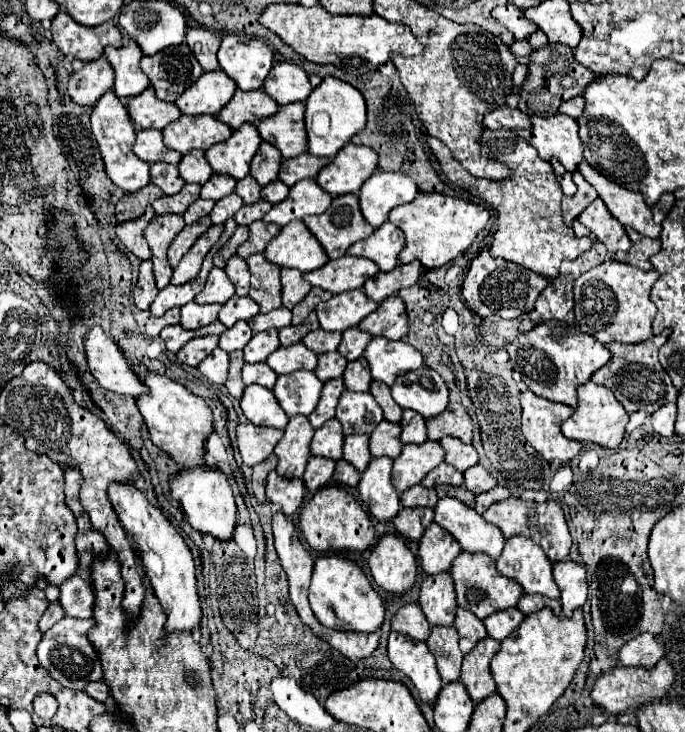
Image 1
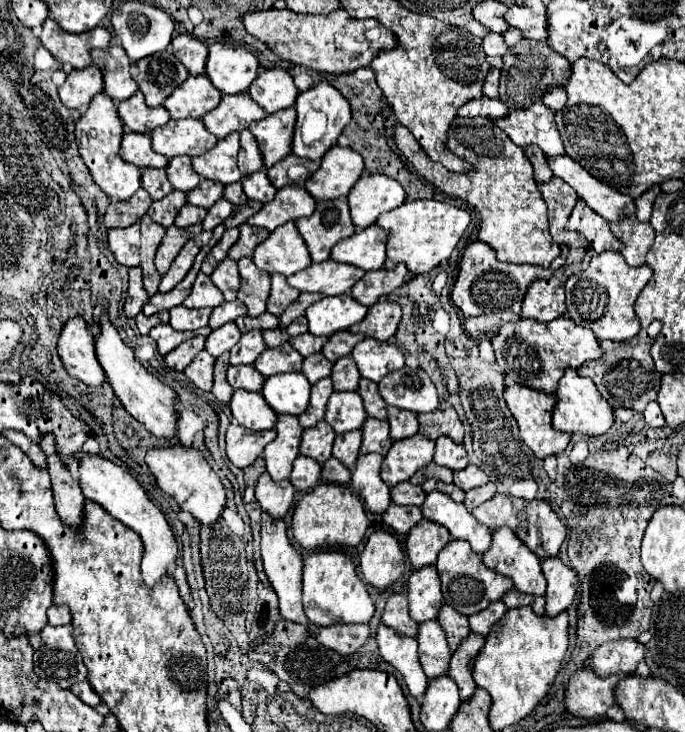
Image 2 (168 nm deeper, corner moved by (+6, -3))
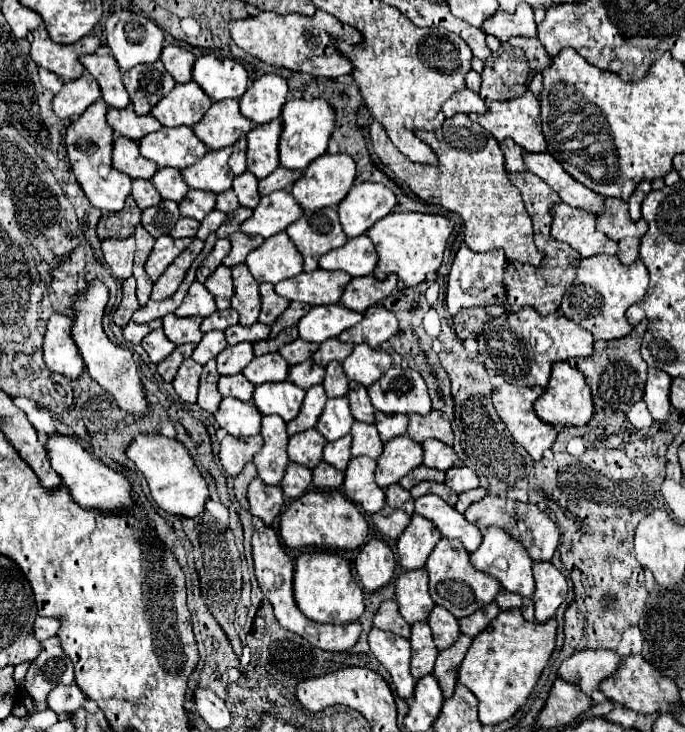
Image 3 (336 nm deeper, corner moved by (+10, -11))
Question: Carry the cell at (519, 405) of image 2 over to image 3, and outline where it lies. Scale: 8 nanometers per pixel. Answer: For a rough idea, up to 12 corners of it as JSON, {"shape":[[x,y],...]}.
{"shape":[[503,383],[491,393],[497,415],[535,461],[557,429],[533,411],[541,387]]}

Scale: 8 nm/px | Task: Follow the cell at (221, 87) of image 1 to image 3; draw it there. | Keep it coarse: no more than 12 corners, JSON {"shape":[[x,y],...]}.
{"shape":[[189,81],[151,109],[165,127],[193,127],[211,99]]}

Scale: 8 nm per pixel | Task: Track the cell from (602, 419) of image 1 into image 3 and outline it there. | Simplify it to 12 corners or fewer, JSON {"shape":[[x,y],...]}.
{"shape":[[553,363],[533,403],[555,427],[587,425],[591,389],[579,369]]}

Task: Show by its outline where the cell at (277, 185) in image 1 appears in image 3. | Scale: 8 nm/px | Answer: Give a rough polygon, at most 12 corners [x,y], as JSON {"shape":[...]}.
{"shape":[[249,171],[233,179],[239,203],[255,209],[257,179]]}

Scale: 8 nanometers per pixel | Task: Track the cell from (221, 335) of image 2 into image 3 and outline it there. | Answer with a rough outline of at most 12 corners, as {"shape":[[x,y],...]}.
{"shape":[[209,331],[193,351],[205,365],[227,347],[221,331]]}

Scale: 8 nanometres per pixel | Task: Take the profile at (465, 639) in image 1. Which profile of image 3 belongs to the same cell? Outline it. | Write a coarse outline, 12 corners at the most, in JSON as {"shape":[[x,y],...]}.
{"shape":[[439,605],[427,623],[439,651],[461,635],[457,619]]}

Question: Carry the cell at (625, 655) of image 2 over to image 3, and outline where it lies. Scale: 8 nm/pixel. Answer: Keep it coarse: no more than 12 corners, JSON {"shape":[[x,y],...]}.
{"shape":[[579,651],[557,677],[591,697],[621,663],[613,651]]}

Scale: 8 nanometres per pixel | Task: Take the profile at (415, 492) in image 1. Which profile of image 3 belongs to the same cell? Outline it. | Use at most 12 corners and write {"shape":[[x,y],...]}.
{"shape":[[399,483],[385,489],[385,503],[413,513],[413,497]]}

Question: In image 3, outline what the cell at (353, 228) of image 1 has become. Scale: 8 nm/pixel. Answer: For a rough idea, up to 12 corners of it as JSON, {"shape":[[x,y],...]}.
{"shape":[[335,209],[305,211],[287,227],[303,271],[347,241]]}

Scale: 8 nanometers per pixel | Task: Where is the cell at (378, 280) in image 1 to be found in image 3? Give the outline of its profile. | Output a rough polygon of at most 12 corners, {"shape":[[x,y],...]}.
{"shape":[[397,275],[351,279],[341,295],[347,309],[363,313],[397,287]]}

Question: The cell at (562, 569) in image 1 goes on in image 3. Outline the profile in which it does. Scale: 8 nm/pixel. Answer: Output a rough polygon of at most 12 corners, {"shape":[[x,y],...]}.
{"shape":[[533,563],[535,621],[565,601],[567,581],[553,563]]}

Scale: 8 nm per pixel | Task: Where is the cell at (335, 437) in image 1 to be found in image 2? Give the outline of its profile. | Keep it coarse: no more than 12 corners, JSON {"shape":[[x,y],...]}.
{"shape":[[327,421],[305,429],[301,455],[325,463],[335,431]]}

